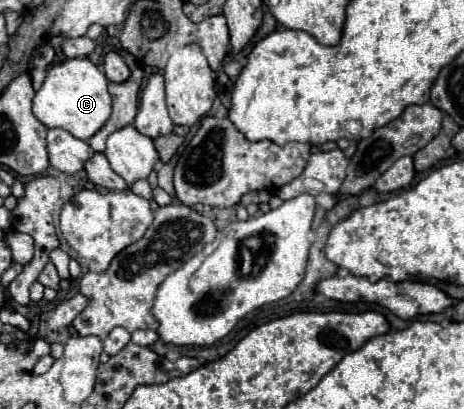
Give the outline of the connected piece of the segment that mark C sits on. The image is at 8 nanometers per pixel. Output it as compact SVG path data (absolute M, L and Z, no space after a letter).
M61 58L51 66L47 78L33 98L33 114L47 128L63 128L79 140L89 140L111 116L111 96L107 92L109 80L87 58Z

